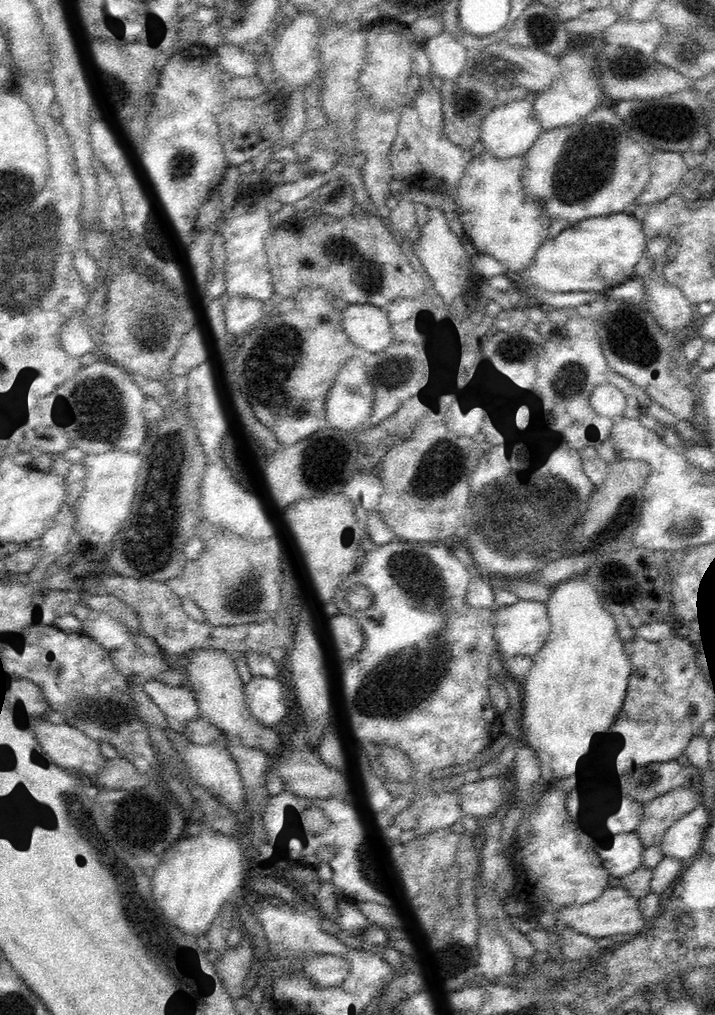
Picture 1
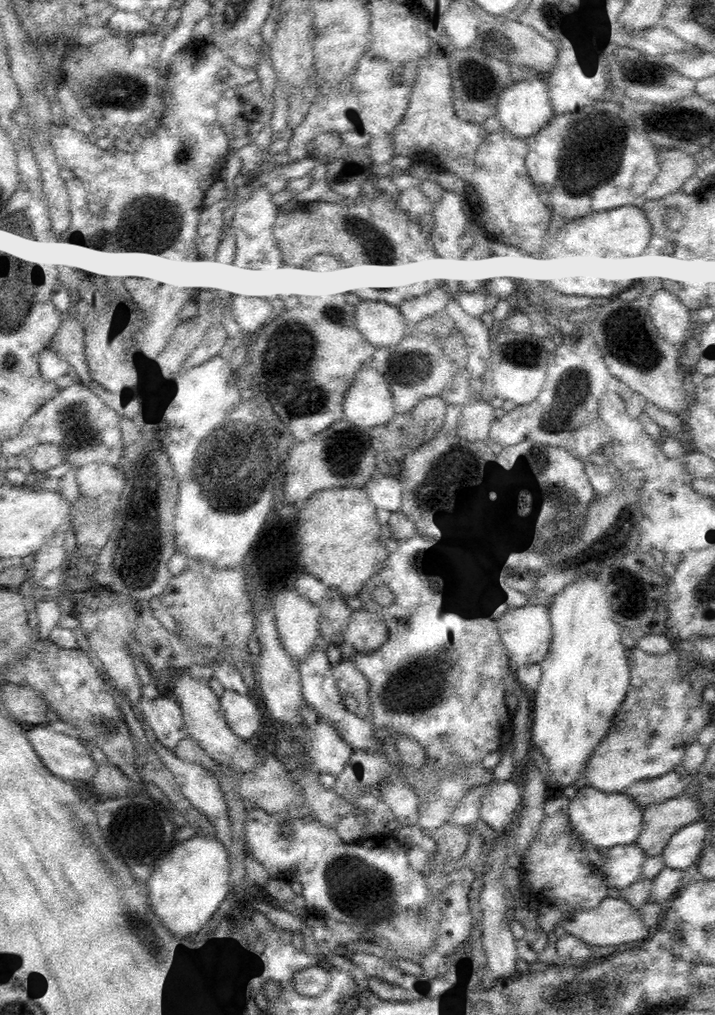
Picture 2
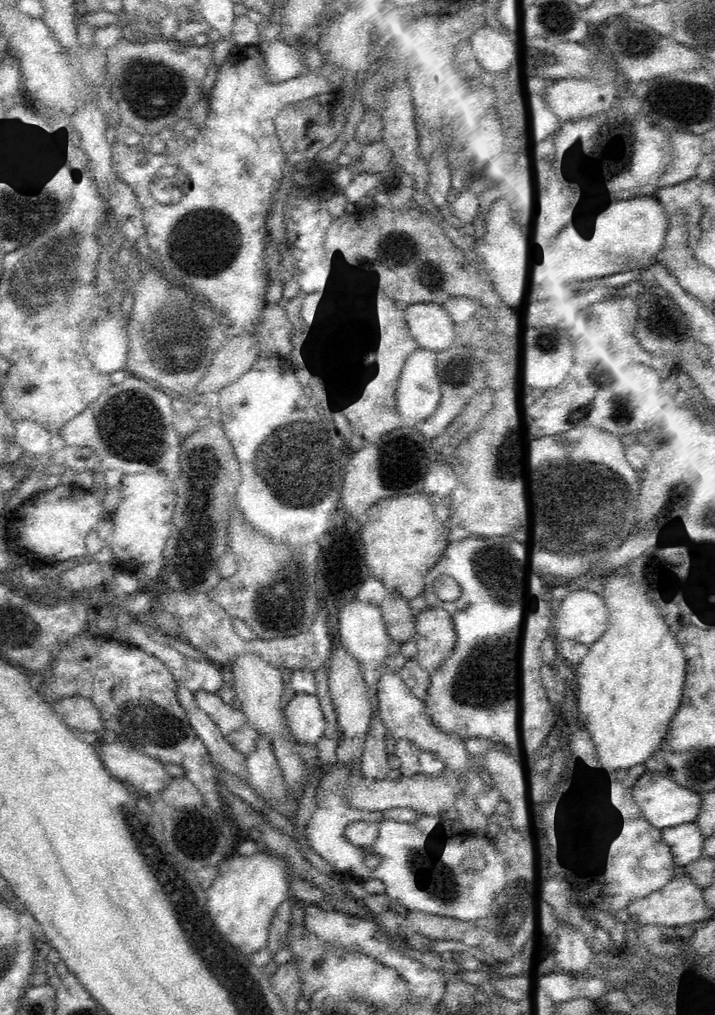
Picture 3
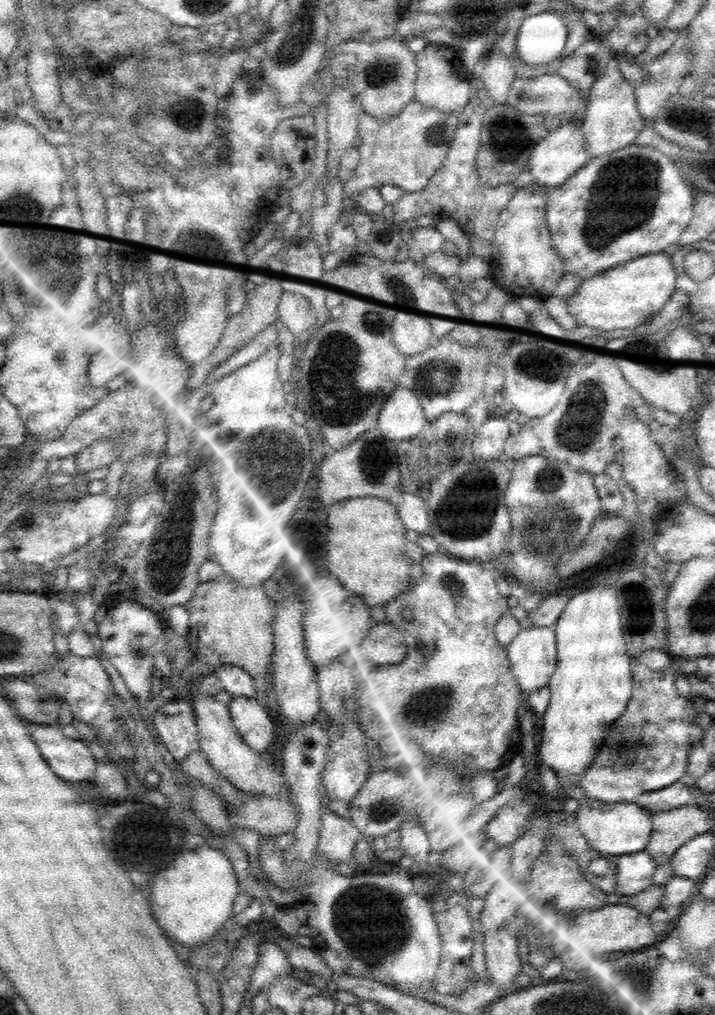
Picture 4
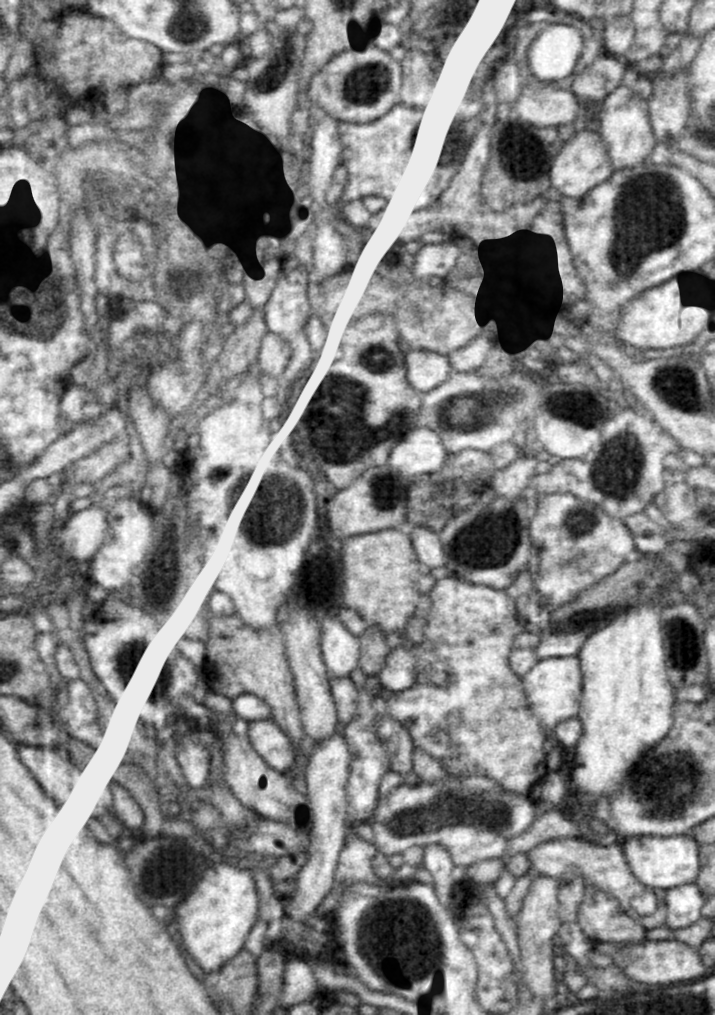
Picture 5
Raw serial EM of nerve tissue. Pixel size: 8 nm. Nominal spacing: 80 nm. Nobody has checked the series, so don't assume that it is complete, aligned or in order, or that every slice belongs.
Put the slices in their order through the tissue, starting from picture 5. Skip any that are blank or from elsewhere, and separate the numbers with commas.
5, 4, 2, 1, 3

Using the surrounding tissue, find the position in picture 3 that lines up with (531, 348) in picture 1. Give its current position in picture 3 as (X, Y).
(568, 338)

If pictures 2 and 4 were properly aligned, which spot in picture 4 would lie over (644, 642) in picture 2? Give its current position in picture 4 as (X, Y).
(646, 656)

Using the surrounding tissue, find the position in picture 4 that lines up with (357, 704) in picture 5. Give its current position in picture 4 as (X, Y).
(344, 683)

